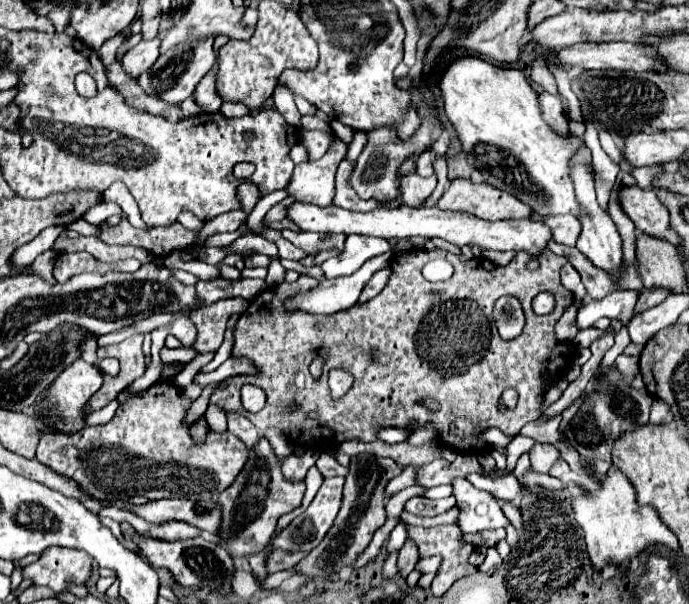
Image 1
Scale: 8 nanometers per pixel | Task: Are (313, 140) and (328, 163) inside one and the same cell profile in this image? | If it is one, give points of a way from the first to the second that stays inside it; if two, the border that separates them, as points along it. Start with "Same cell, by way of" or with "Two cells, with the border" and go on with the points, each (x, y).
Two cells, with the border (309, 160), (321, 159), (321, 157), (325, 155), (325, 153), (330, 149), (330, 144), (333, 144), (334, 140), (337, 140), (338, 138)

